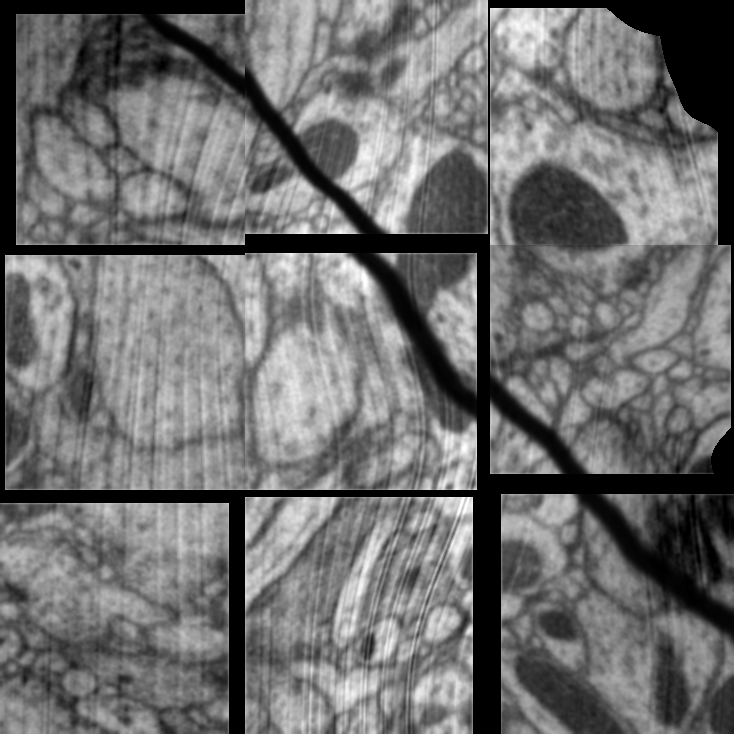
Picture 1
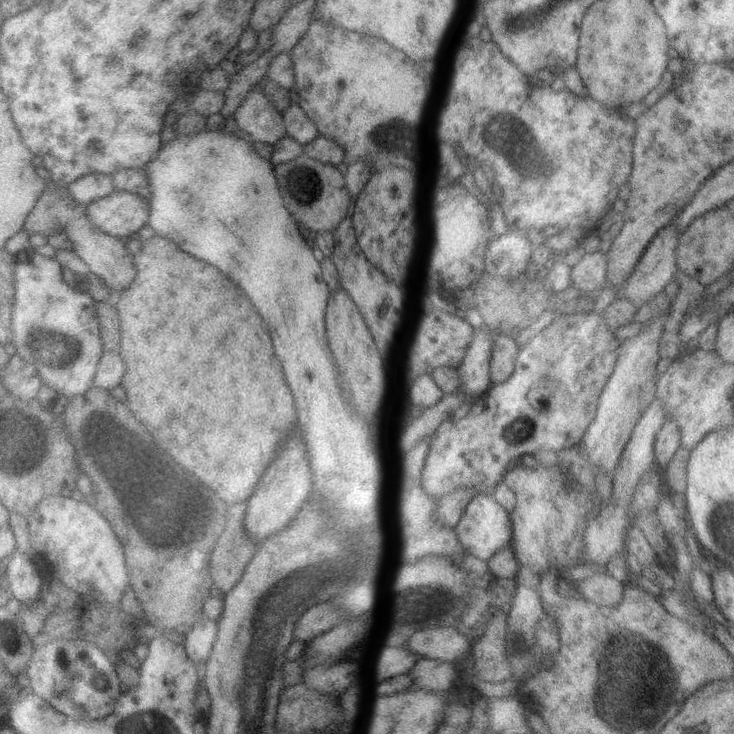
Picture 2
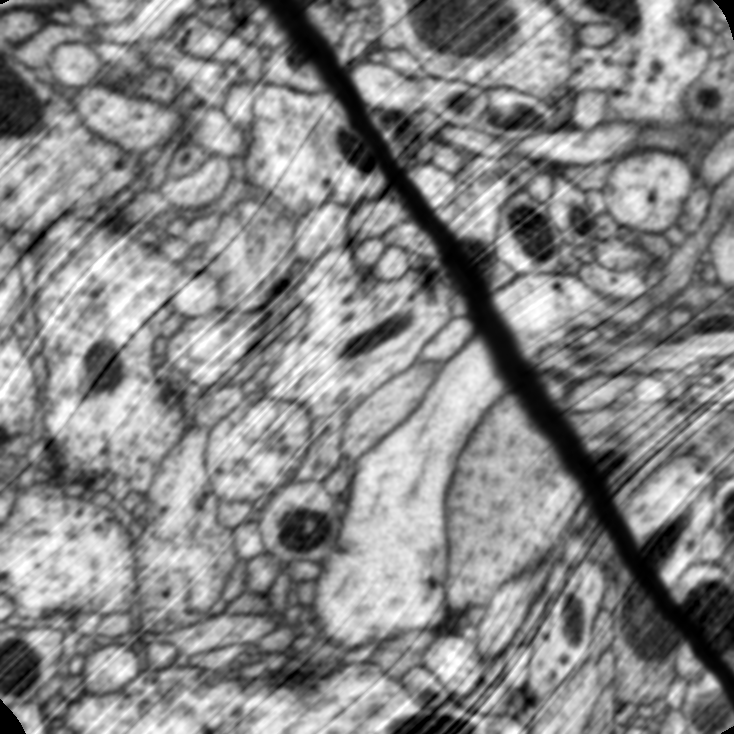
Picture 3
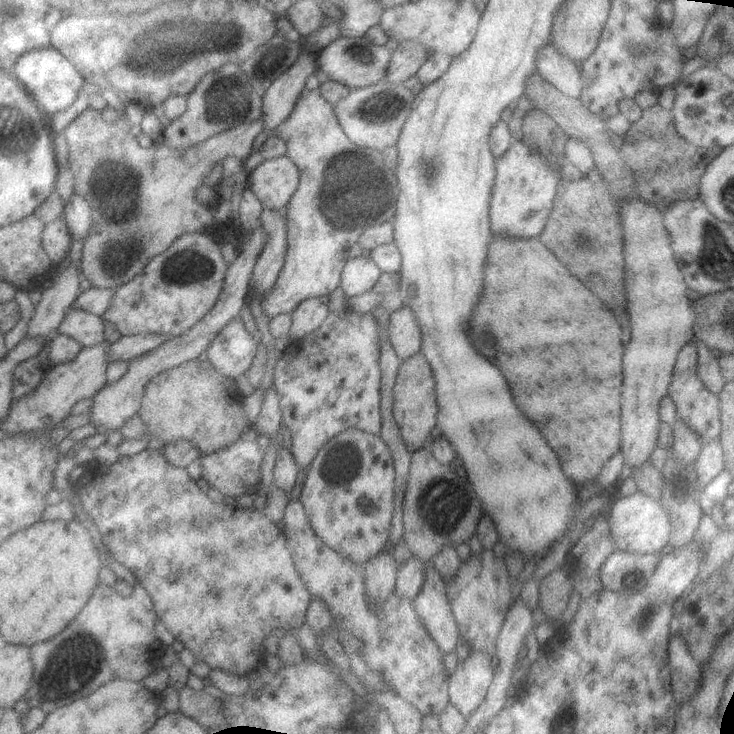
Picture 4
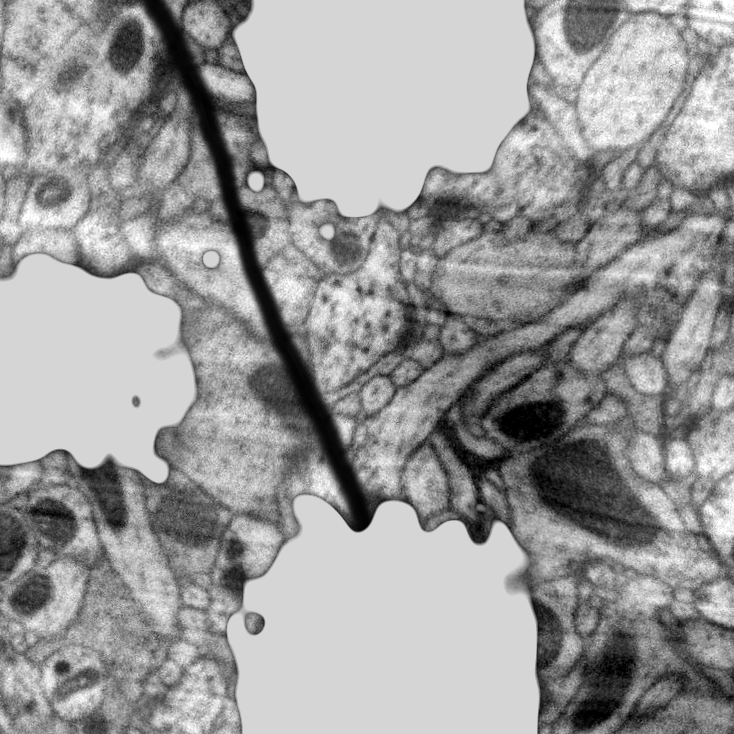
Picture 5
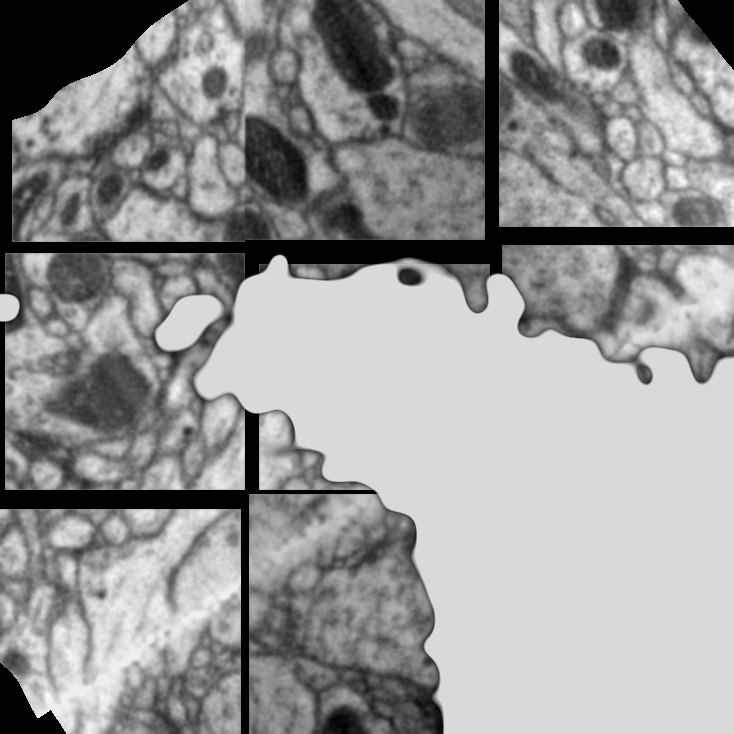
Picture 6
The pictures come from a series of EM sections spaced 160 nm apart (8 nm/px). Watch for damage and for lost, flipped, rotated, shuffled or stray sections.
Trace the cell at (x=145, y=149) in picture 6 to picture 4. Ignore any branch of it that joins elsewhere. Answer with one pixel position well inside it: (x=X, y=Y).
(x=305, y=14)

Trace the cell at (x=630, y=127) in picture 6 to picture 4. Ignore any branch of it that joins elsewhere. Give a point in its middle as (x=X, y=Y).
(x=698, y=408)

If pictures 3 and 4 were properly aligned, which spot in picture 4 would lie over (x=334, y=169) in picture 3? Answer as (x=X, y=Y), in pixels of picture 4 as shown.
(x=193, y=296)

